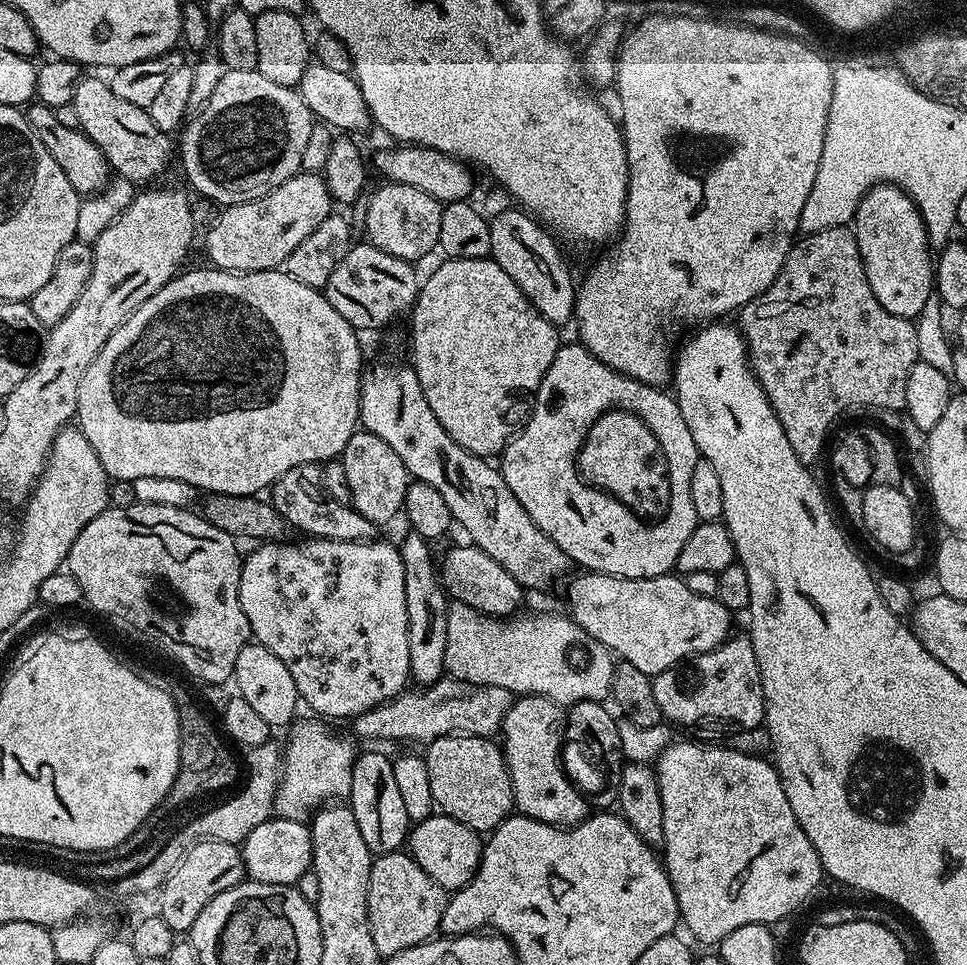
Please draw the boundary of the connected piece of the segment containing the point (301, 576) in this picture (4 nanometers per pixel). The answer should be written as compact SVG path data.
M304 538L301 544L260 542L240 565L238 594L255 643L266 646L290 670L301 701L308 703L317 717L355 718L409 687L404 563L399 547L380 539L344 542Z

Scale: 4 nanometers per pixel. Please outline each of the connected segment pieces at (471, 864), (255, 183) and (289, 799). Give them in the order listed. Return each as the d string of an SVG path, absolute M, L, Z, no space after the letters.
M443 814L427 816L425 820L417 820L411 825L406 841L407 851L449 893L466 887L474 878L480 865L482 851L481 833L475 832L470 826L458 822Z
M230 68L225 71L222 82L218 82L214 94L210 94L210 102L206 102L206 106L202 106L183 125L178 136L178 164L180 160L185 178L206 199L220 204L216 206L261 200L301 171L302 154L306 150L306 141L310 139L313 123L312 111L306 102L302 102L296 88L278 86L278 82L270 82L270 78L256 70Z
M311 718L312 720L302 720L295 723L288 731L288 742L284 744L284 749L282 752L282 765L281 765L281 775L280 775L280 782L276 787L276 796L275 796L275 806L273 811L277 817L286 819L286 820L298 820L298 819L305 819L312 811L319 809L322 804L322 799L326 798L325 800L332 800L335 799L337 796L335 794L343 795L345 791L351 789L352 787L352 770L353 770L353 762L356 757L356 749L354 750L353 746L344 738L340 738L332 733L323 725L325 724L323 721L320 721L316 718Z

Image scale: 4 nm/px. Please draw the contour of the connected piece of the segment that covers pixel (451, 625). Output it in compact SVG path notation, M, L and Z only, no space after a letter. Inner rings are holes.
M453 603L448 609L448 629L446 630L446 666L445 673L451 679L465 680L471 684L502 686L513 694L529 696L548 696L554 703L571 706L583 700L609 699L612 690L614 656L603 644L593 643L586 652L583 668L572 665L570 653L581 643L582 631L575 620L564 616L547 616L540 612L537 616L513 615L511 618L497 618L477 612L470 605Z

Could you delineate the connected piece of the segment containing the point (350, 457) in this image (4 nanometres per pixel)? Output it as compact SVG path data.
M363 430L356 431L350 442L346 442L342 459L346 466L348 500L353 510L377 526L384 526L401 515L410 477L402 458L398 458L382 438Z

